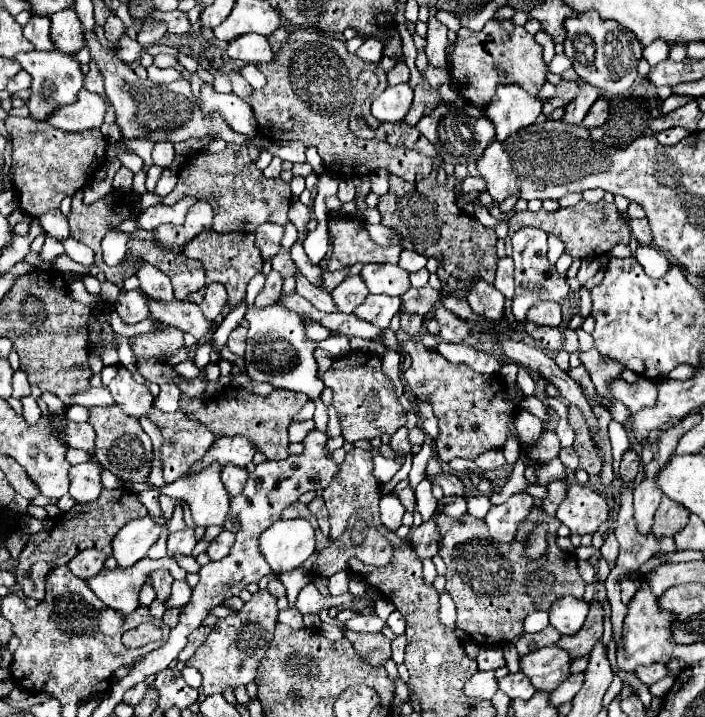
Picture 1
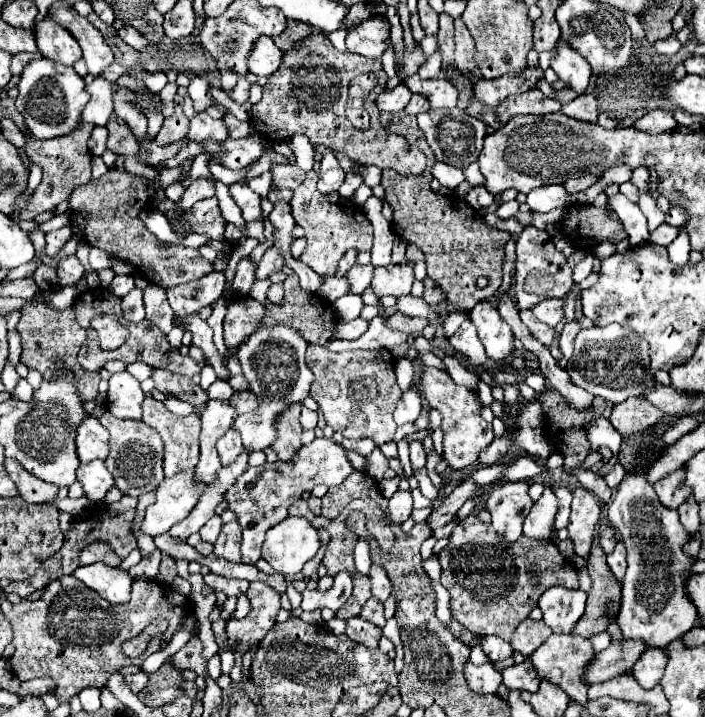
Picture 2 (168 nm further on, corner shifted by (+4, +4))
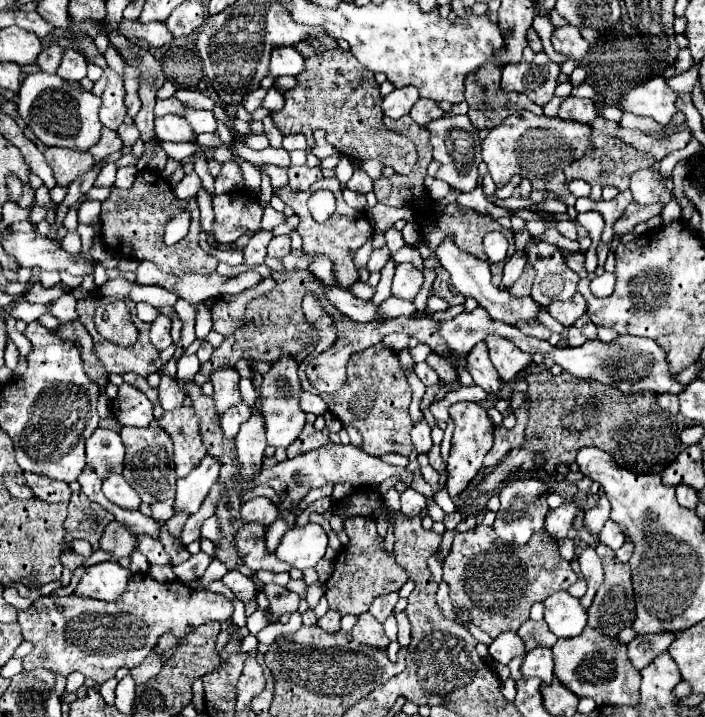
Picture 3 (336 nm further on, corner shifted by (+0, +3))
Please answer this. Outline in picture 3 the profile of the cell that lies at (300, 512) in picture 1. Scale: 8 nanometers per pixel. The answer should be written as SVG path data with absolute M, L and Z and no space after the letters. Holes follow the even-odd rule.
M354 516L347 518L344 523L345 531L349 537L346 550L340 552L334 572L326 582L326 598L330 608L338 610L342 616L346 614L362 614L370 608L372 600L390 592L398 592L404 582L408 580L406 570L396 562L394 554L384 550L384 538L378 538L376 522L372 518Z

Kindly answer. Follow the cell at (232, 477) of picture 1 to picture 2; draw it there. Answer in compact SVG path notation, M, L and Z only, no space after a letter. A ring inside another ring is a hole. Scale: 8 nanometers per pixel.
M232 429L222 439L218 439L216 447L218 447L218 455L220 455L224 467L232 465L244 451L244 447L240 443L240 435L236 435L236 431L232 431Z

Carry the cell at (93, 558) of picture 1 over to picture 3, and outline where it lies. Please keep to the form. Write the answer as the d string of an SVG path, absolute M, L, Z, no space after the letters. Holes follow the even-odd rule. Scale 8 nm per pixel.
M114 520L104 530L104 536L100 538L100 548L114 554L116 558L130 556L136 550L136 538L138 536L134 532L130 532L124 524Z

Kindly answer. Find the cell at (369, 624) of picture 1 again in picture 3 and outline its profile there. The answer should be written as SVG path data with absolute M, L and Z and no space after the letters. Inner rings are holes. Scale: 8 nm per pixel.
M388 594L388 596L378 596L374 602L372 602L372 606L370 606L370 612L372 612L372 616L378 620L378 622L384 622L390 614L392 614L392 610L394 610L394 606L396 606L396 602L398 602L398 594Z

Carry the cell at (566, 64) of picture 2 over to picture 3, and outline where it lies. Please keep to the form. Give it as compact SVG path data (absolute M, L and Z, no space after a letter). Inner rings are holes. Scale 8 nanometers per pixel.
M562 26L562 28L554 28L552 32L552 46L556 52L560 52L562 56L566 58L572 58L572 60L582 60L588 50L590 50L590 44L582 38L580 30L574 28L574 26Z

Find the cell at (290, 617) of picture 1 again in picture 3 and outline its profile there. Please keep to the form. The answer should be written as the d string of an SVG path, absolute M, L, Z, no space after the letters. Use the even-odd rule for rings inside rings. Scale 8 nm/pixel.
M317 581L314 584L311 584L307 588L305 595L305 600L309 605L309 609L313 610L322 596L325 594L325 584Z

